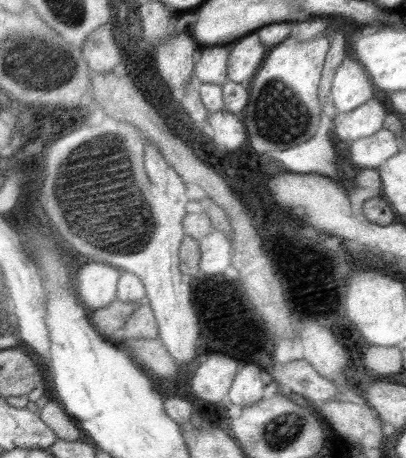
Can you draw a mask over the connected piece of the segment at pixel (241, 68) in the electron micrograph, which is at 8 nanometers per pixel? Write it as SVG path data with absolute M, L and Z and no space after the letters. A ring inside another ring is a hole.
M249 33L247 37L233 41L233 47L227 59L227 79L233 83L241 83L243 87L249 89L249 85L253 83L253 77L261 69L269 51L271 47L263 45L257 33Z

